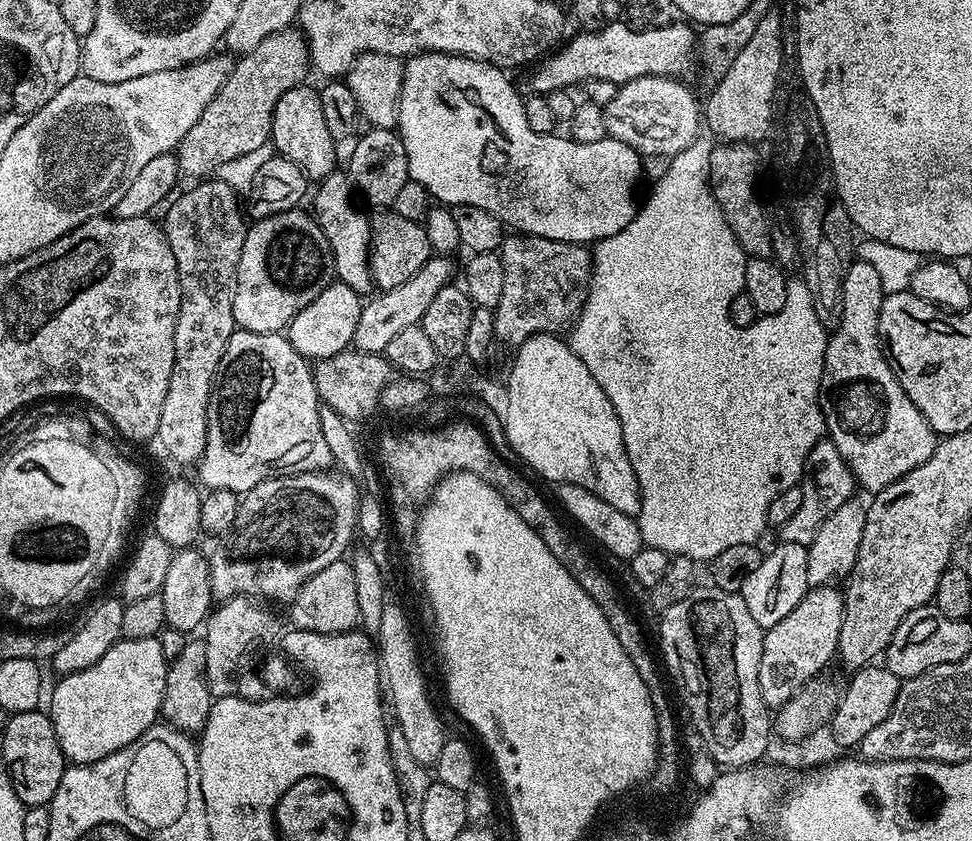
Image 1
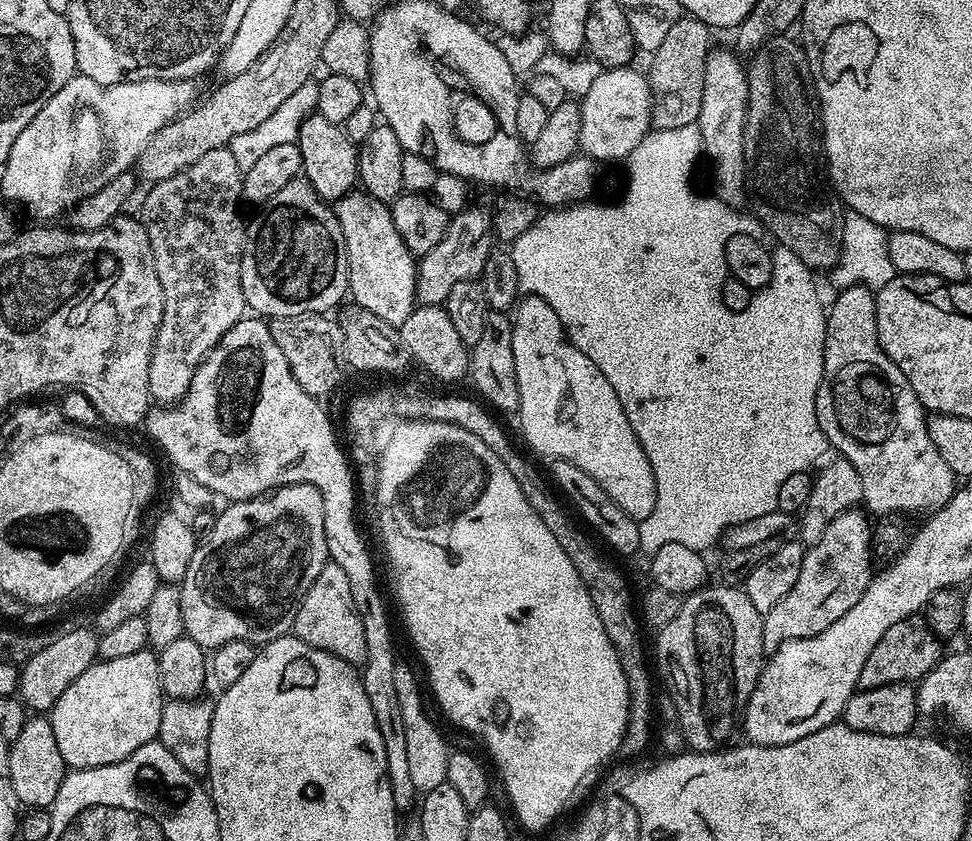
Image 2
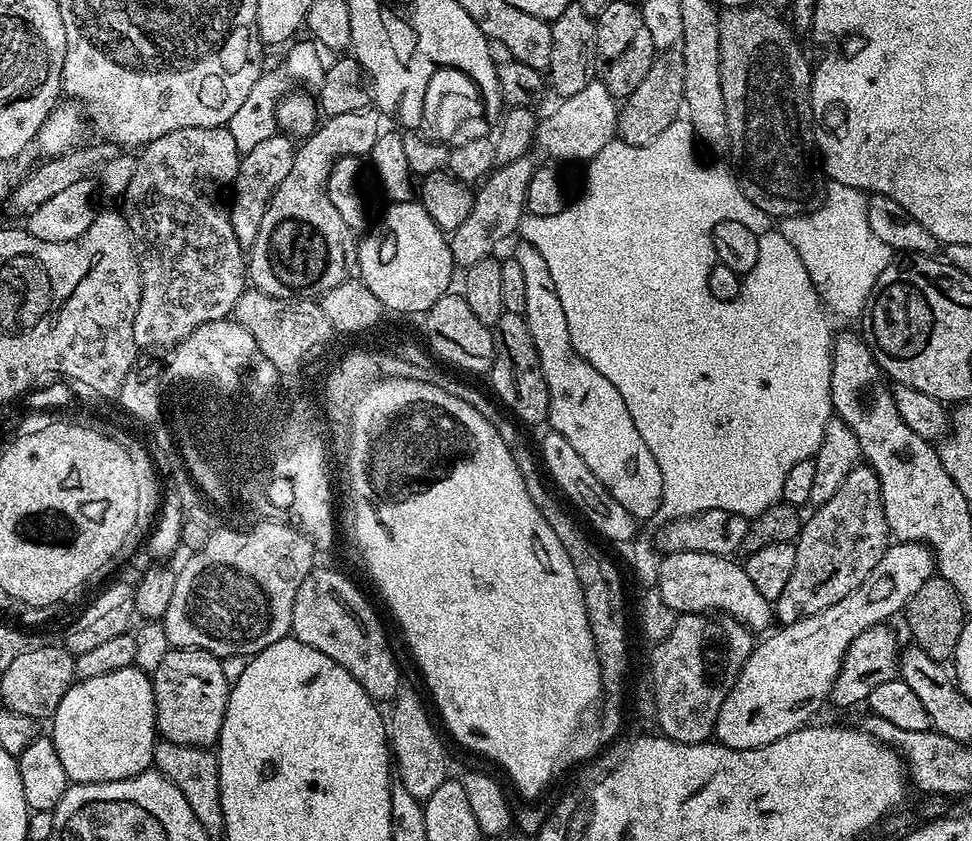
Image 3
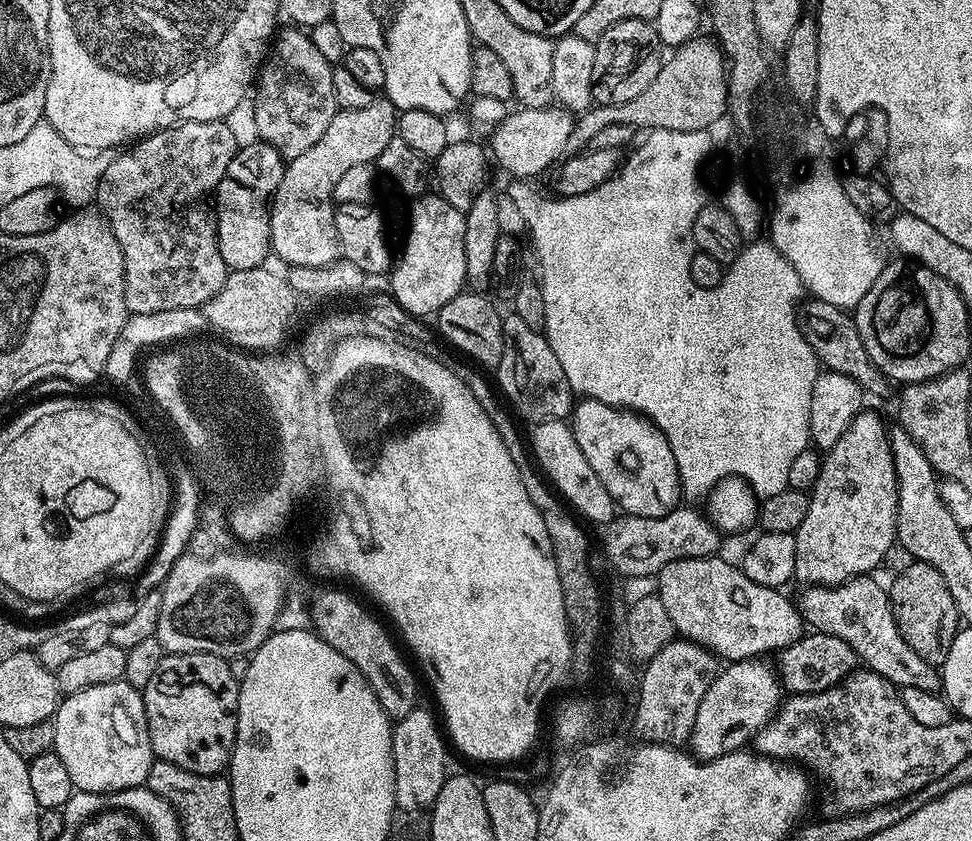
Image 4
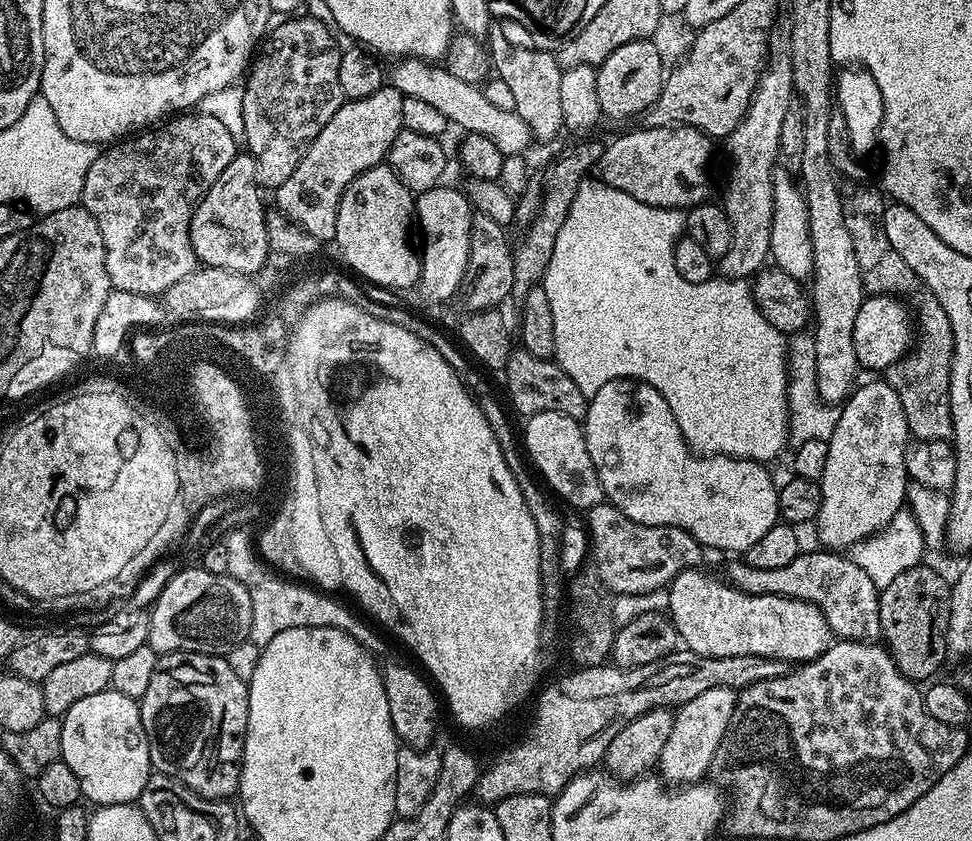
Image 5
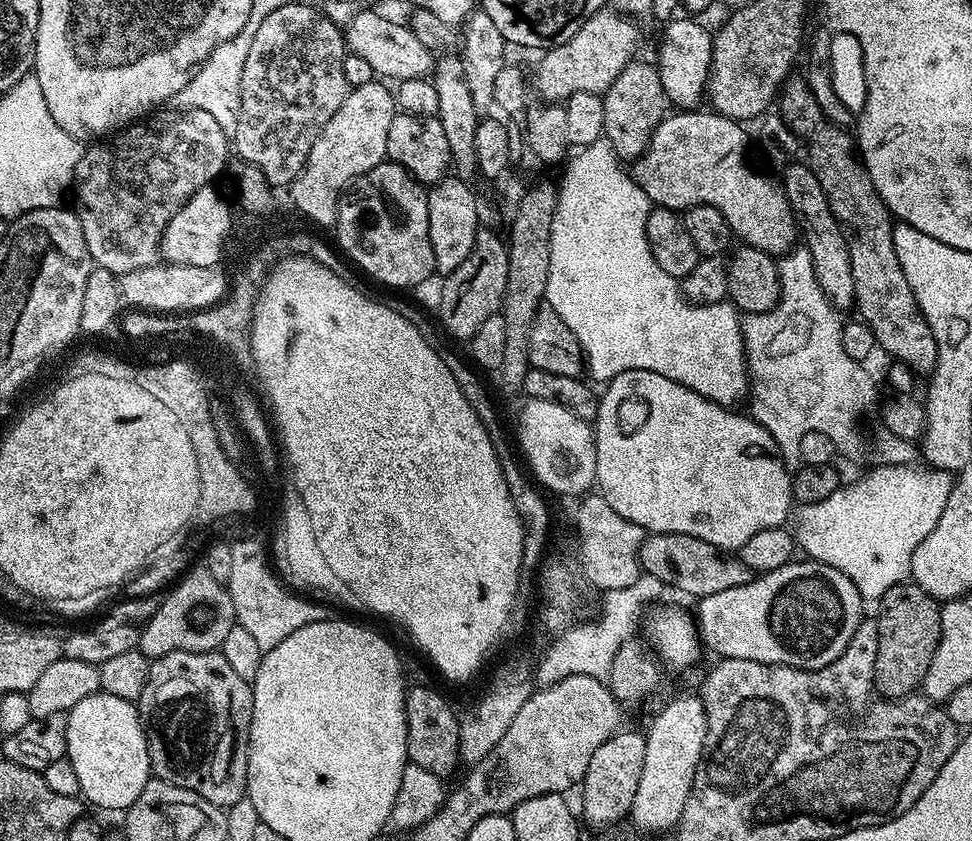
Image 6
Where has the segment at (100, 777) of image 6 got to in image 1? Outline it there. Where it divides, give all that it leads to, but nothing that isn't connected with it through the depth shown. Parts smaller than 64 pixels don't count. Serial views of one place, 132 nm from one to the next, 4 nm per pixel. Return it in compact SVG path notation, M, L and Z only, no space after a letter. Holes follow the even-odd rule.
M151 636L141 640L121 638L113 648L106 650L106 654L102 654L102 658L98 658L98 662L94 662L94 666L59 677L55 681L56 689L52 692L50 715L54 730L58 734L58 742L64 751L65 761L73 765L98 762L122 750L127 744L133 744L146 729L157 723L169 663L162 654L162 646L157 637Z

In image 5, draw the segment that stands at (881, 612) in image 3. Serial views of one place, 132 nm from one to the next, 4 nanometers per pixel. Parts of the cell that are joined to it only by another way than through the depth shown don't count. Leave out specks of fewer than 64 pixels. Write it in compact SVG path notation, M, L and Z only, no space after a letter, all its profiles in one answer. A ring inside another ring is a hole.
M735 688L702 690L698 698L690 698L690 702L679 705L674 715L670 738L666 738L666 746L662 746L658 765L659 775L669 785L695 784L708 776L708 767L714 758L714 750L718 750L718 742L722 742L726 726L730 726L730 718L736 705L736 693Z

